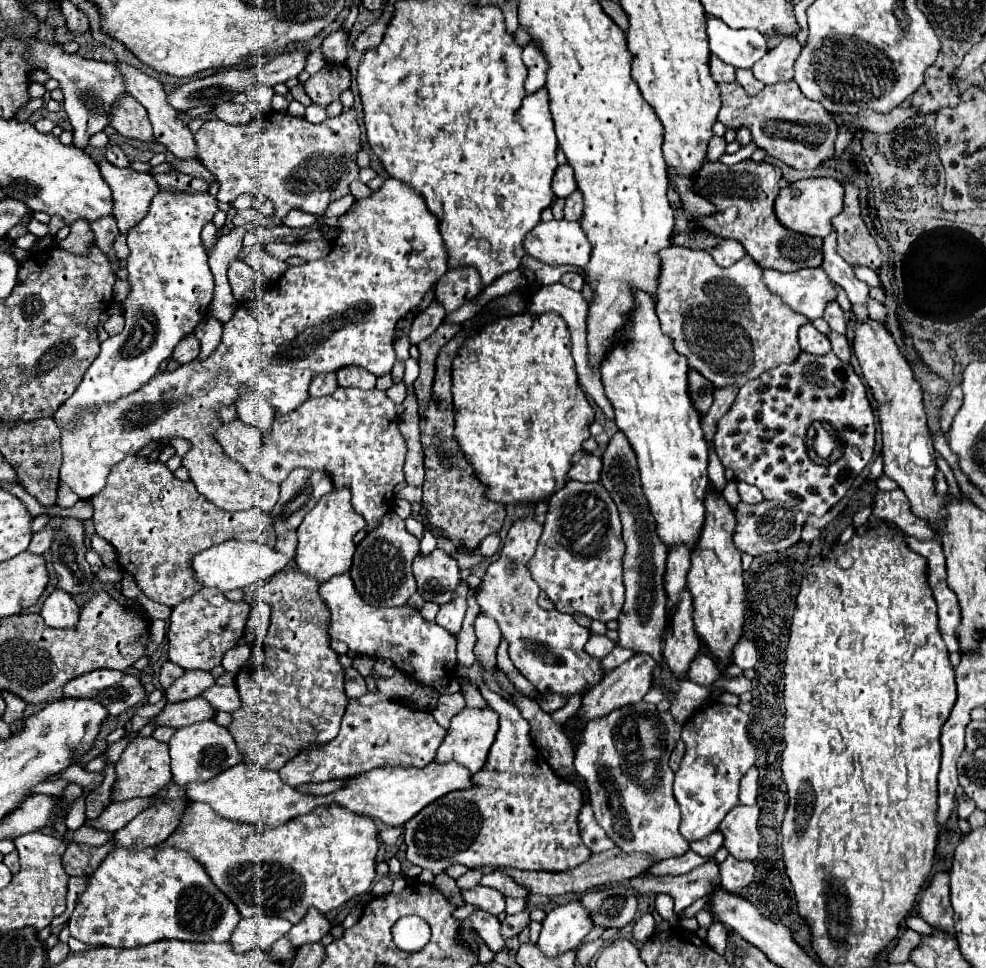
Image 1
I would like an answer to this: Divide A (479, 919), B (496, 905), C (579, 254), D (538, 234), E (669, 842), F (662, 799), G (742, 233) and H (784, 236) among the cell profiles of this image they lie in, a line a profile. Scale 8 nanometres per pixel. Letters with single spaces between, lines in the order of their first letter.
A
B
C D
E F
G H

